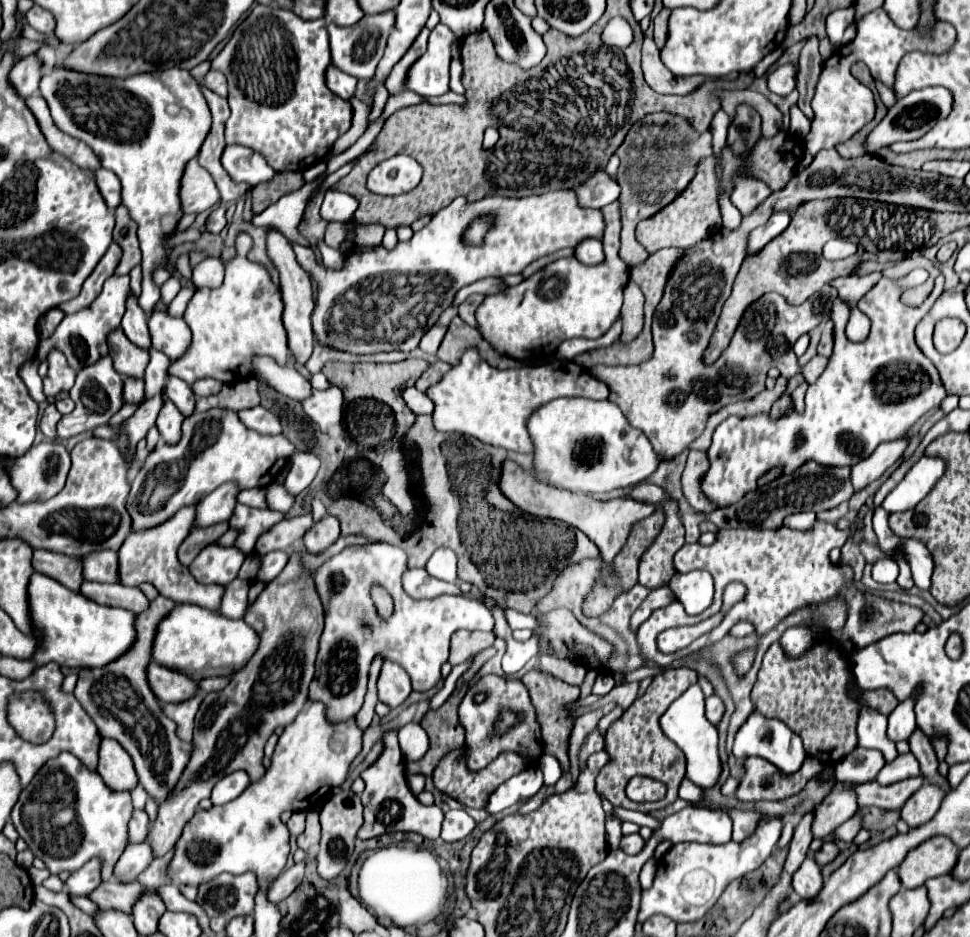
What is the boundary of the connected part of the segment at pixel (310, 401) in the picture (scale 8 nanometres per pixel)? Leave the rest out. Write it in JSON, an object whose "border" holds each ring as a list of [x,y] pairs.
{"border":[[[330,386],[328,390],[314,390],[312,396],[302,402],[302,406],[322,432],[328,432],[330,426],[338,426],[344,418],[344,398],[338,386]]]}

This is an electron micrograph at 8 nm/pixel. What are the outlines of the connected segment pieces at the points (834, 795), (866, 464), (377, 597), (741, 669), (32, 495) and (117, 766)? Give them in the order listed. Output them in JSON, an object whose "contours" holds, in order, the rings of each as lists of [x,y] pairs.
{"contours":[[[[836,782],[832,792],[816,806],[816,818],[812,822],[812,834],[816,840],[824,840],[834,828],[854,816],[858,810],[852,784]]],[[[894,440],[894,442],[884,442],[880,448],[874,450],[872,456],[868,456],[866,460],[858,462],[856,466],[852,466],[852,486],[854,492],[866,488],[870,482],[878,480],[904,452],[906,452],[908,440]]],[[[374,588],[372,594],[374,594],[374,604],[378,606],[378,612],[384,618],[388,618],[390,612],[392,612],[392,598],[390,598],[390,594],[386,590],[382,590],[382,588]]],[[[746,650],[746,652],[742,652],[742,654],[738,654],[738,656],[736,656],[734,664],[736,664],[736,670],[738,670],[738,674],[740,674],[740,676],[742,676],[742,674],[746,674],[746,672],[750,670],[752,660],[754,660],[754,652],[752,652],[752,650]]],[[[42,442],[30,448],[24,456],[16,460],[6,460],[6,464],[8,464],[10,482],[18,490],[18,502],[28,504],[36,500],[48,500],[56,492],[60,492],[60,488],[66,482],[66,474],[70,470],[70,454],[60,442]]],[[[110,738],[102,740],[98,774],[102,776],[104,784],[116,792],[132,792],[138,786],[132,758],[116,740]]]]}

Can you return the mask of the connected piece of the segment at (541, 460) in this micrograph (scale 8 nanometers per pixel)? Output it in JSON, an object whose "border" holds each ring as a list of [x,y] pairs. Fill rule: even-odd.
{"border":[[[556,398],[556,402],[548,402],[540,406],[528,420],[528,432],[534,442],[534,466],[540,476],[544,476],[552,486],[574,490],[574,492],[610,492],[616,488],[634,486],[642,480],[646,480],[658,466],[660,458],[652,450],[648,438],[630,426],[630,422],[624,418],[620,408],[610,400],[588,400],[588,398]],[[584,446],[588,446],[588,452],[598,450],[596,456],[588,458],[588,466],[580,462],[580,454],[584,454]]]}

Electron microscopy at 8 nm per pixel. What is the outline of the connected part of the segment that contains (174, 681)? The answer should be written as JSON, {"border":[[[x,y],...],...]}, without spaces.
{"border":[[[152,662],[148,666],[148,684],[152,686],[152,692],[162,704],[180,704],[190,700],[198,694],[200,686],[198,682],[190,680],[188,676],[168,670],[166,666],[160,666],[158,662]]]}

